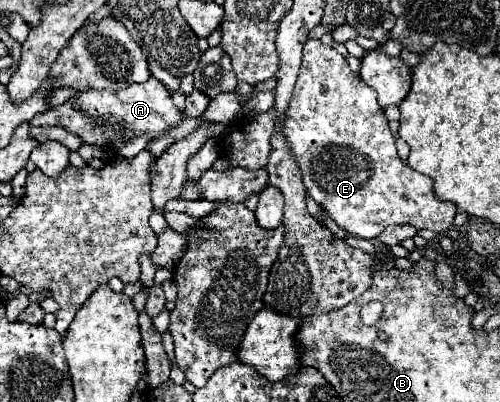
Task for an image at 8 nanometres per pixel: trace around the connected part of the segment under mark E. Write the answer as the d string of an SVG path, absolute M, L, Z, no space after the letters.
M308 40L304 44L302 66L290 104L286 118L282 120L282 134L302 172L308 196L314 198L340 228L366 240L376 238L390 224L410 224L416 230L428 228L438 234L452 228L452 220L458 210L454 204L442 202L434 196L434 182L428 176L412 170L408 164L402 164L394 136L388 128L388 118L376 100L376 90L364 84L364 80L350 70L342 54L324 46L320 40Z

